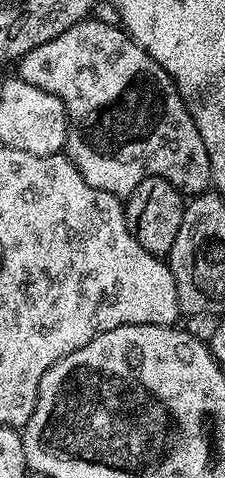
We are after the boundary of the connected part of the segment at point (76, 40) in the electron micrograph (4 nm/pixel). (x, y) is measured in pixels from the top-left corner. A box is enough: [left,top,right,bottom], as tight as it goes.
[17,18,208,198]

